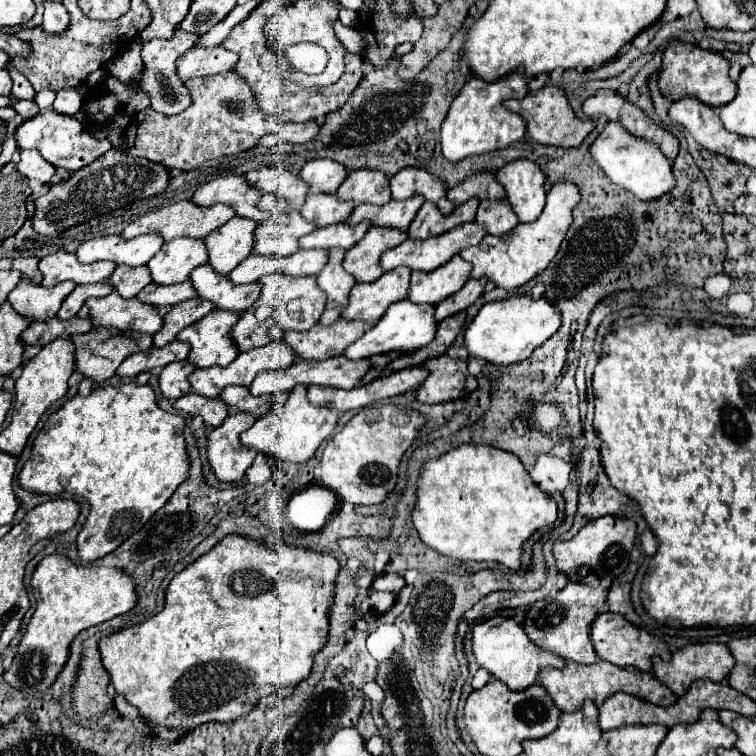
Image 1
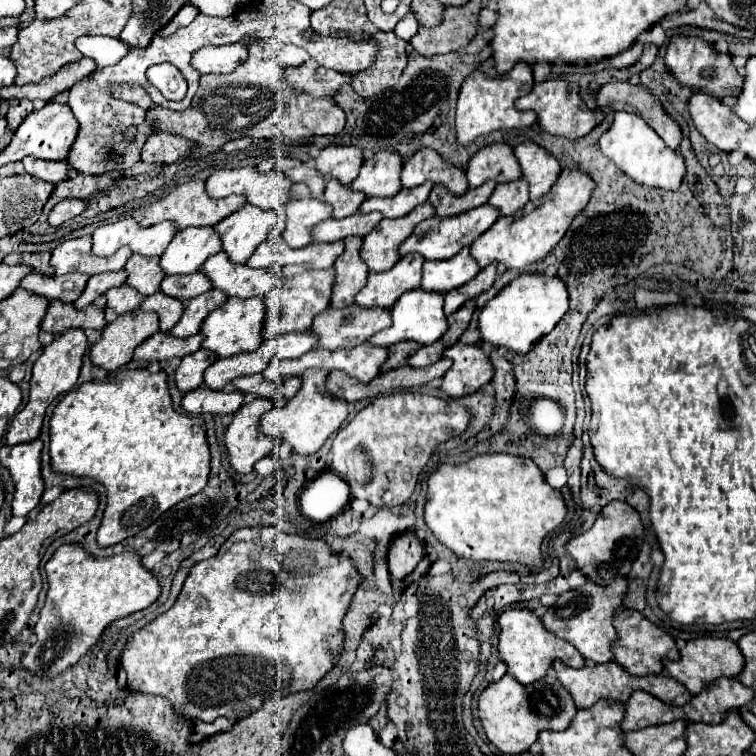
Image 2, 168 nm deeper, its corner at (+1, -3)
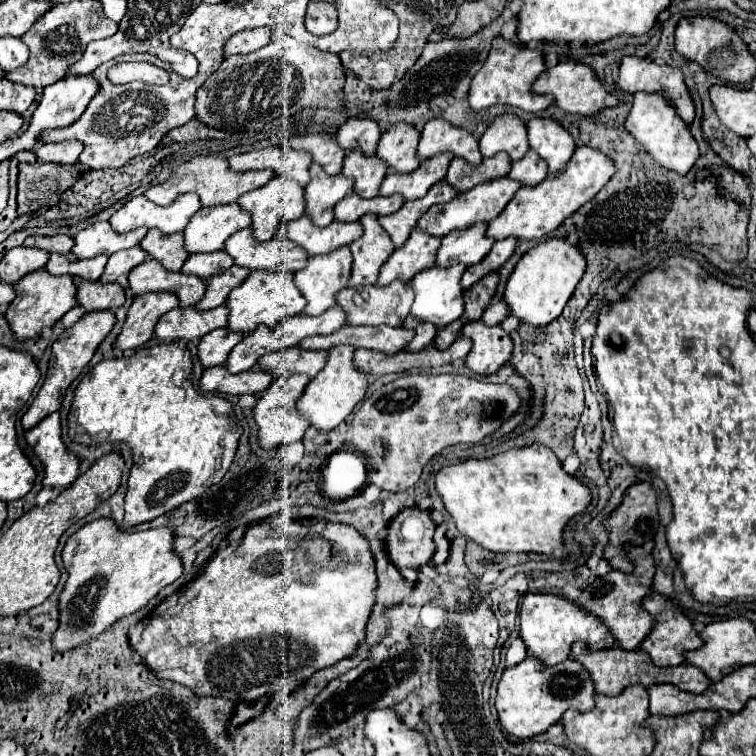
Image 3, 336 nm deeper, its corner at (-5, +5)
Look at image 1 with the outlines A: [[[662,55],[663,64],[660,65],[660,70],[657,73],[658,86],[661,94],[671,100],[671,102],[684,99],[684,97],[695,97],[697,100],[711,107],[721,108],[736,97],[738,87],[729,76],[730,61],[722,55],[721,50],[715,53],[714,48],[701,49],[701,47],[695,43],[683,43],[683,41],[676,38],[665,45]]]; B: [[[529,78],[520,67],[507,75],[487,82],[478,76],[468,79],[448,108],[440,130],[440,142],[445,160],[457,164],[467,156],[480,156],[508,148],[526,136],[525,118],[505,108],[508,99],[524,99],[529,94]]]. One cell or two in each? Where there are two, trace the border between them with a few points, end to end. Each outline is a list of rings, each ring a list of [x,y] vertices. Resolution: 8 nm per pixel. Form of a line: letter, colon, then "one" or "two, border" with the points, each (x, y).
A: one
B: one

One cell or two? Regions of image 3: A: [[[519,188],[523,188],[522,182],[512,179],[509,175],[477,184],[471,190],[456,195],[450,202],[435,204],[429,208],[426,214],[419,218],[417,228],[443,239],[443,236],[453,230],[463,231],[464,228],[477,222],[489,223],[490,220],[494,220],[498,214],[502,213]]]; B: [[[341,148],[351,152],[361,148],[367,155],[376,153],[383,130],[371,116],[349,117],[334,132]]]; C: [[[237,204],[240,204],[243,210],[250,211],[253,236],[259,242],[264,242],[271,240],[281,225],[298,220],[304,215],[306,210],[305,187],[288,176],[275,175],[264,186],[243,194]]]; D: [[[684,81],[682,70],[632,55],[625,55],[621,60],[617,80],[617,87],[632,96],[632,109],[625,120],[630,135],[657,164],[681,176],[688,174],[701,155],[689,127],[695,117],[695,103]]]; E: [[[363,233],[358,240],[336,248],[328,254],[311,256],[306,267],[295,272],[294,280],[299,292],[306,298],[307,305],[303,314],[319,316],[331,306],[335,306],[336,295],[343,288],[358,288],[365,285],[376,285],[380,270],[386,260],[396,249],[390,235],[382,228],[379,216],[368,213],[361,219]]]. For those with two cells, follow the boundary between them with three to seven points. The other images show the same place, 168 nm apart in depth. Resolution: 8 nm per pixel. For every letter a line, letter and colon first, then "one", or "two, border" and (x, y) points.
A: one
B: one
C: one
D: two, border (632, 96), (637, 91), (657, 91), (672, 102), (676, 113), (688, 124)
E: two, border (349, 246), (352, 260), (347, 282), (348, 286)

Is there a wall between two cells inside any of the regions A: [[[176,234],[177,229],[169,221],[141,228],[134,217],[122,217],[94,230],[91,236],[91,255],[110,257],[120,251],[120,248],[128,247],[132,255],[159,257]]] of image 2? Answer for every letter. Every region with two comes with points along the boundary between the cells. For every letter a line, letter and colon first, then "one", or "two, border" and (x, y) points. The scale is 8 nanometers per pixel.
A: one

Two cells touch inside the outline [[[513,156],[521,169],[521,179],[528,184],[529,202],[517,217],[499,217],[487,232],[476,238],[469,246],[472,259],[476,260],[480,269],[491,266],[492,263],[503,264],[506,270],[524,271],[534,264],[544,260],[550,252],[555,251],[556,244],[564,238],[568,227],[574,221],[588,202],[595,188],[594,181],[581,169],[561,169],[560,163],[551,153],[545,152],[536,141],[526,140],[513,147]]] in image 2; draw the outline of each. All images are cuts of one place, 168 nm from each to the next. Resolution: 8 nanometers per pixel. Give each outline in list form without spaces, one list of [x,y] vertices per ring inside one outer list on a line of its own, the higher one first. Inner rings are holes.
[[[530,139],[514,146],[513,156],[520,165],[521,179],[528,184],[529,202],[536,203],[556,182],[561,172],[560,163]]]
[[[561,169],[556,182],[551,186],[548,194],[545,194],[543,198],[539,198],[536,203],[528,202],[528,204],[525,204],[523,211],[517,217],[499,217],[492,224],[492,227],[488,228],[487,232],[476,238],[475,242],[469,246],[472,259],[476,260],[480,269],[487,268],[492,263],[497,263],[503,264],[506,270],[521,272],[529,268],[531,264],[544,260],[550,252],[555,251],[556,244],[559,244],[560,240],[564,238],[568,227],[570,227],[576,215],[588,205],[594,188],[594,181],[583,170]]]

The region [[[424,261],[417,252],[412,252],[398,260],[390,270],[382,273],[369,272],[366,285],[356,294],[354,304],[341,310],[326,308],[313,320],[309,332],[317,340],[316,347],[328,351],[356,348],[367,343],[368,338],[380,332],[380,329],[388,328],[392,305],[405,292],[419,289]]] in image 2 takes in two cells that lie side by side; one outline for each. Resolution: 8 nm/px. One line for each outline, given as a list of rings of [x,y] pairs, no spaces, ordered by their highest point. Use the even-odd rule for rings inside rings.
[[[412,252],[390,270],[369,272],[366,285],[356,294],[355,303],[364,309],[391,311],[392,305],[405,292],[419,289],[424,261],[417,252]]]
[[[354,303],[350,307],[341,310],[326,308],[322,314],[319,314],[313,320],[309,332],[317,340],[317,348],[335,351],[356,348],[360,344],[365,344],[369,337],[380,332],[380,329],[388,328],[389,324],[390,315],[388,310],[364,309]]]

